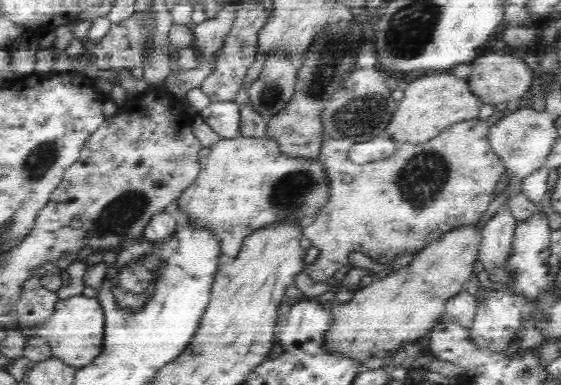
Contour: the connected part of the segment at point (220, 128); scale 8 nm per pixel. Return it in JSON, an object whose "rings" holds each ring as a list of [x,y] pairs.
{"rings":[[[235,101],[212,102],[200,111],[200,116],[224,139],[234,139],[239,135],[241,106]]]}

